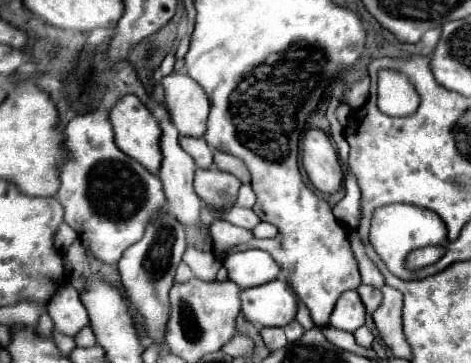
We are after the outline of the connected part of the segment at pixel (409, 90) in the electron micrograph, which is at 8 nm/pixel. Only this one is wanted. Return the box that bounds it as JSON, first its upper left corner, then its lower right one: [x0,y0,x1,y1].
[379,71,419,117]

